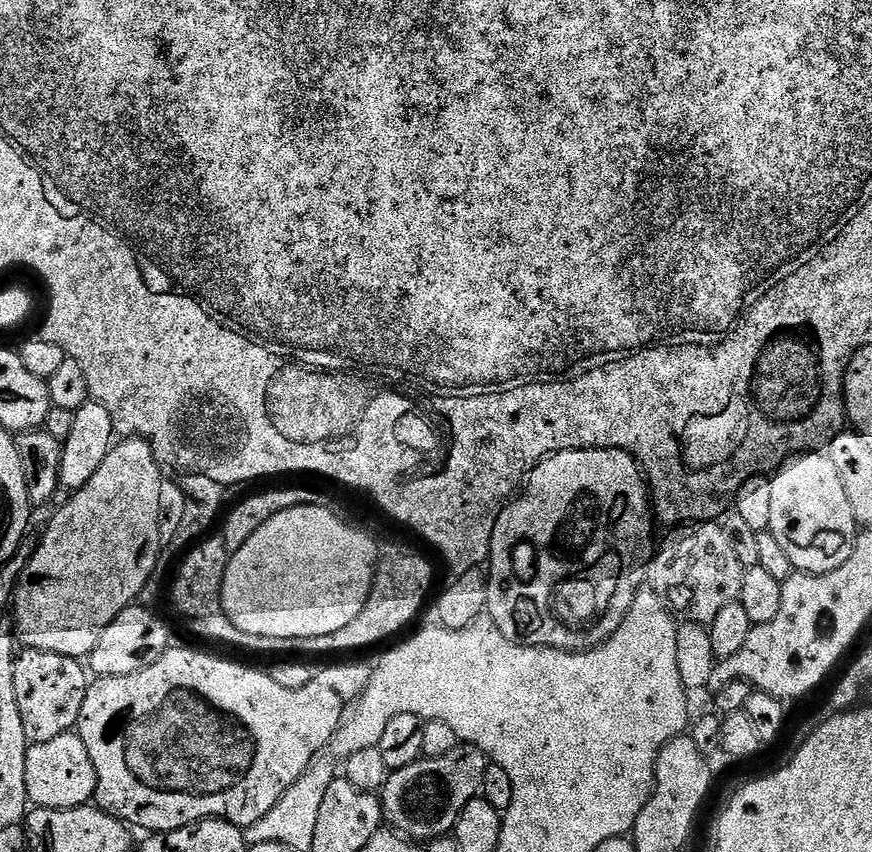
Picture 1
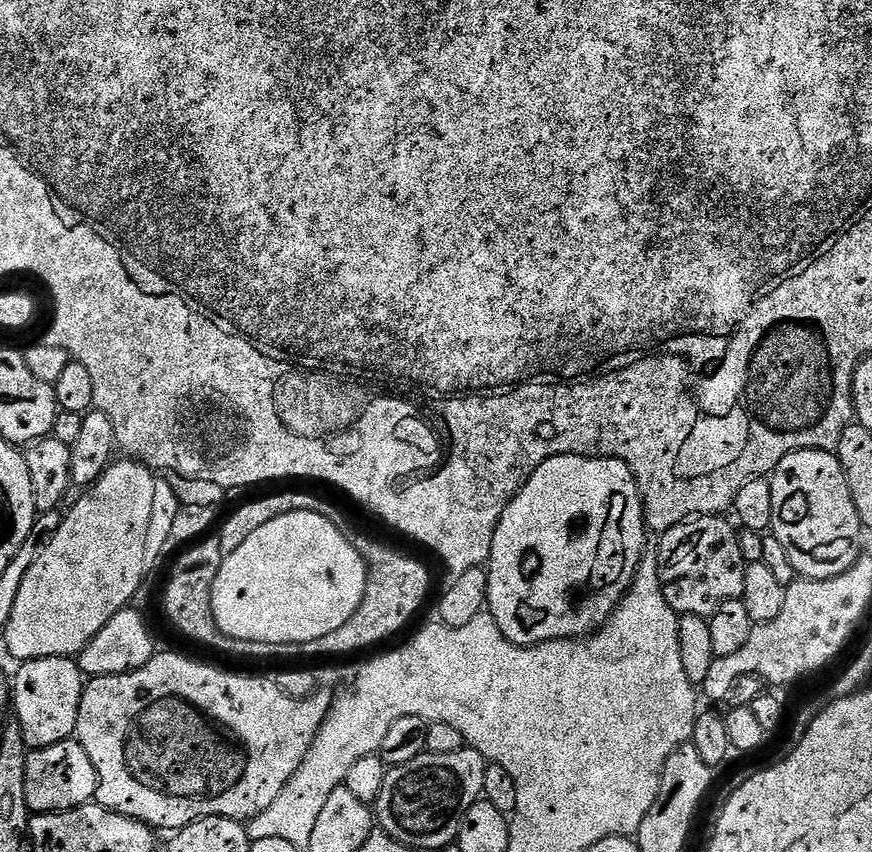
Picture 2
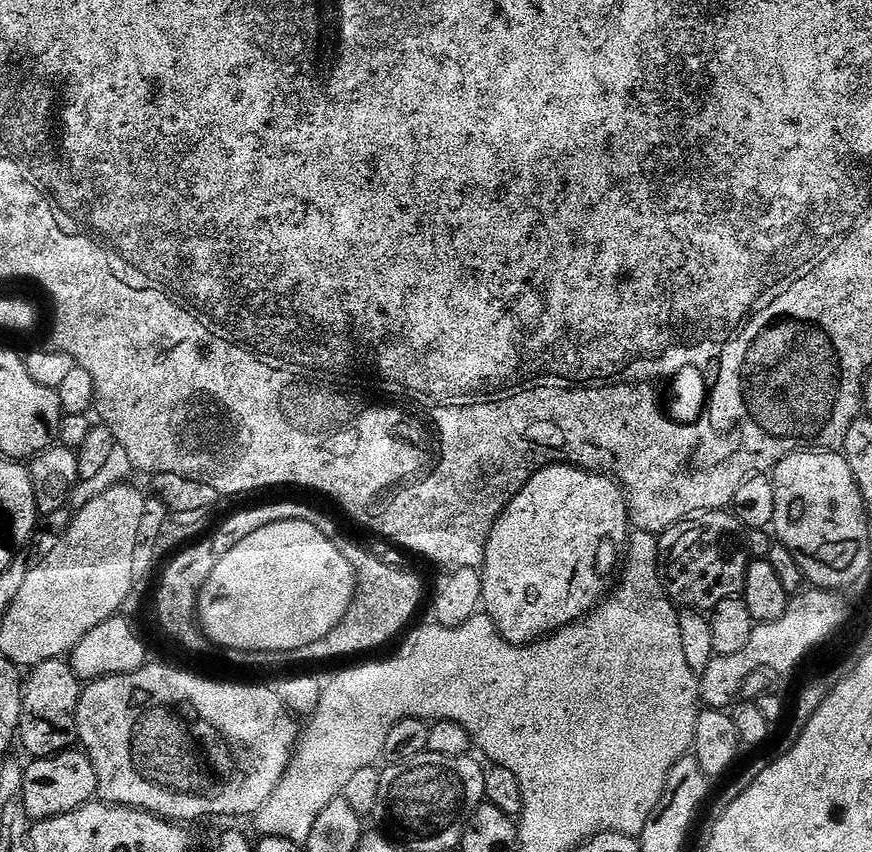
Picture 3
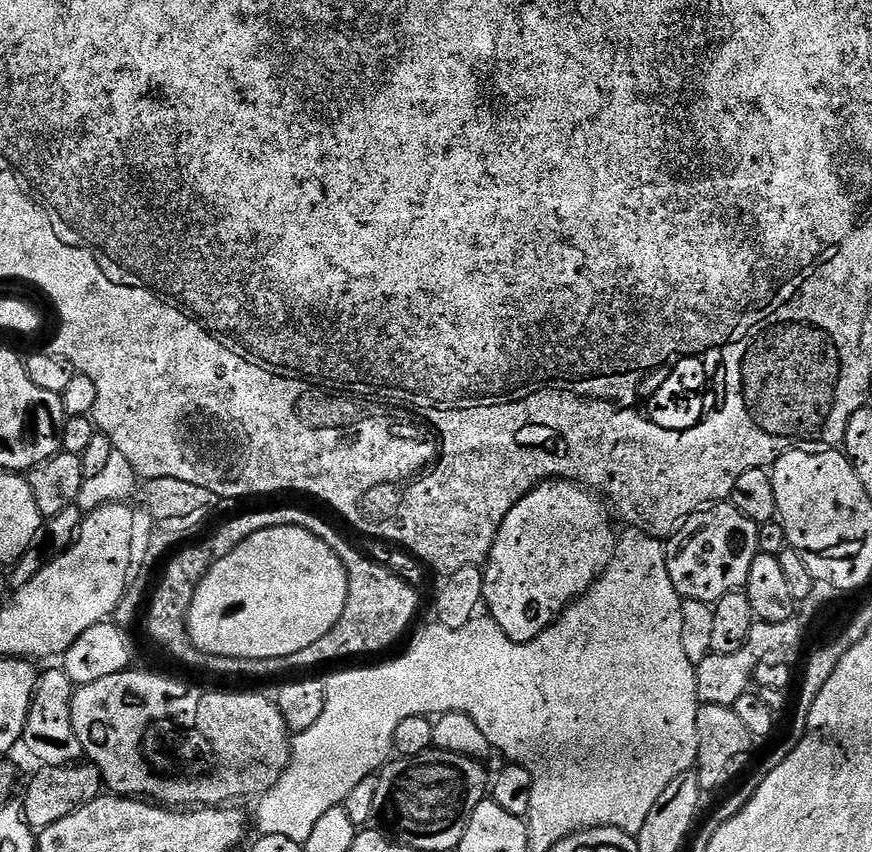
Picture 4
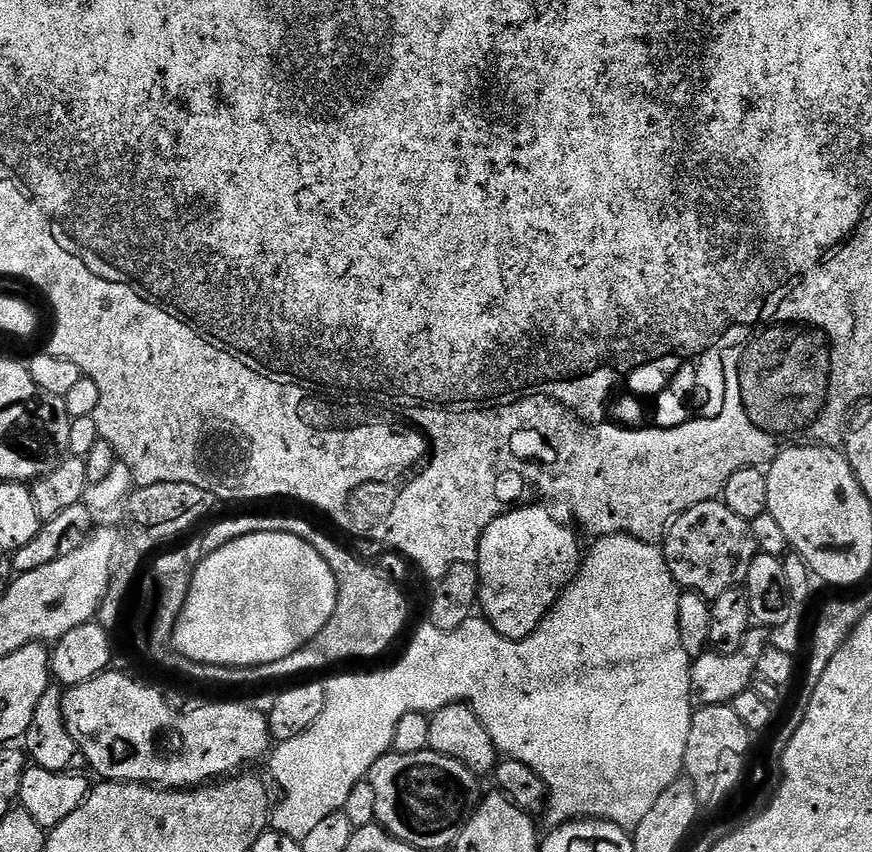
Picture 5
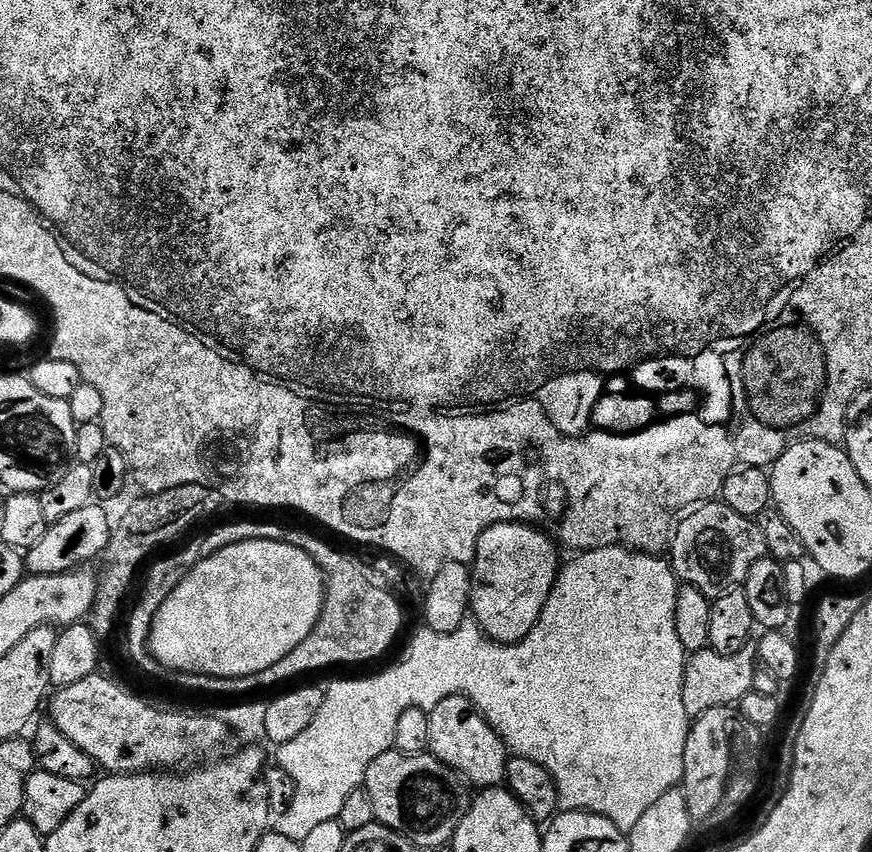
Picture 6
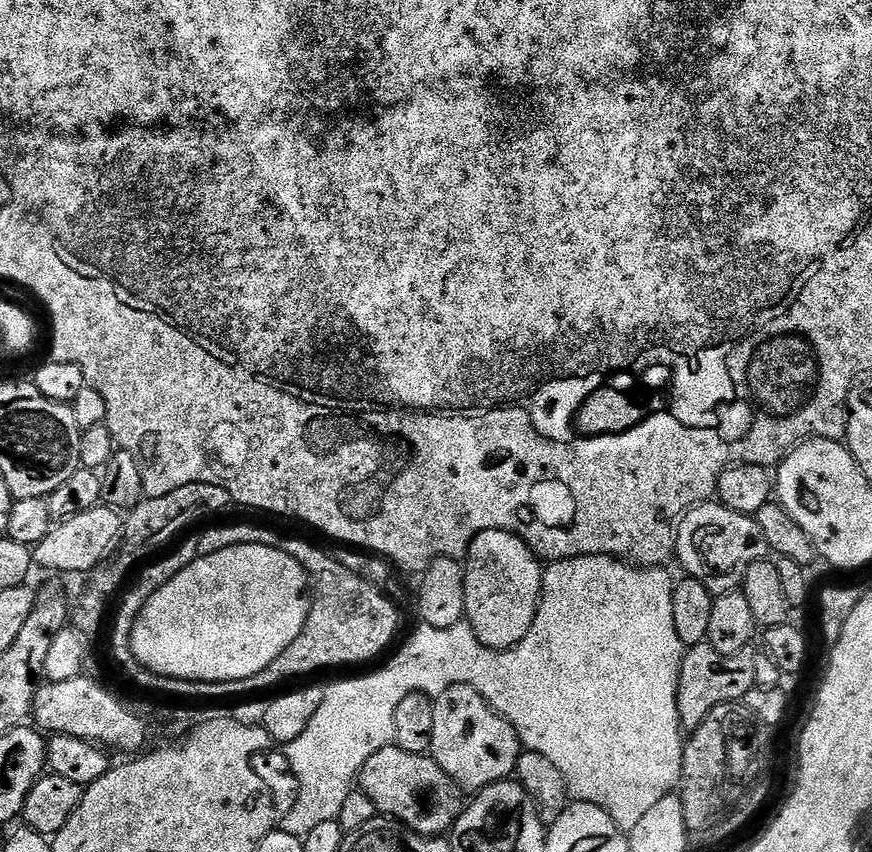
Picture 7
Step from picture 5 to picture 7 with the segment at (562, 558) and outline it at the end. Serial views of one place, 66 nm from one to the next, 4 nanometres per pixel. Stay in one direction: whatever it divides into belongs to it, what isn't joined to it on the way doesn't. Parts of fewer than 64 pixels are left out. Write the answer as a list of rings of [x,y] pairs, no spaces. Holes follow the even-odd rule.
[[[486,530],[470,542],[462,563],[464,566],[464,620],[472,628],[478,642],[482,646],[497,650],[512,648],[518,642],[522,642],[522,638],[526,638],[534,622],[540,592],[544,588],[545,565],[540,557],[532,553],[530,546],[526,546],[522,538],[502,530]]]

